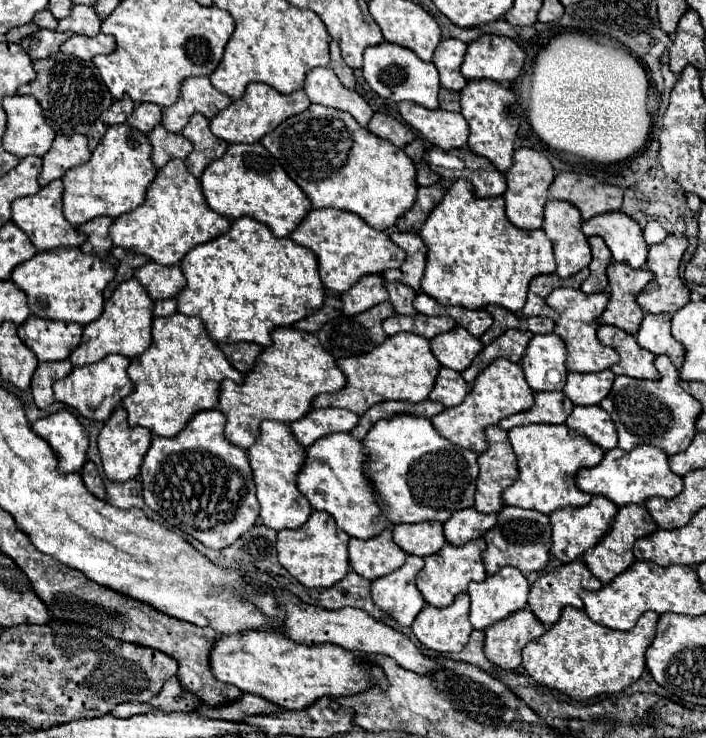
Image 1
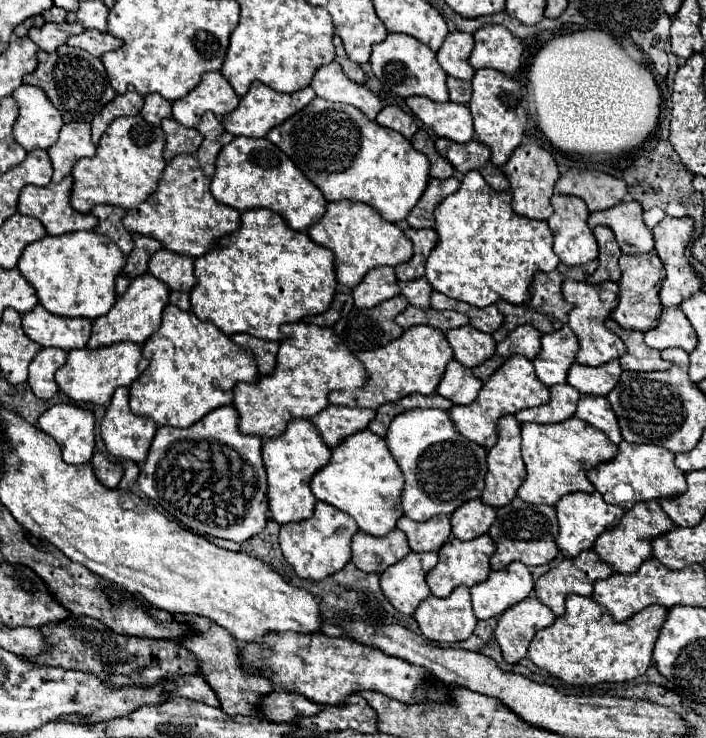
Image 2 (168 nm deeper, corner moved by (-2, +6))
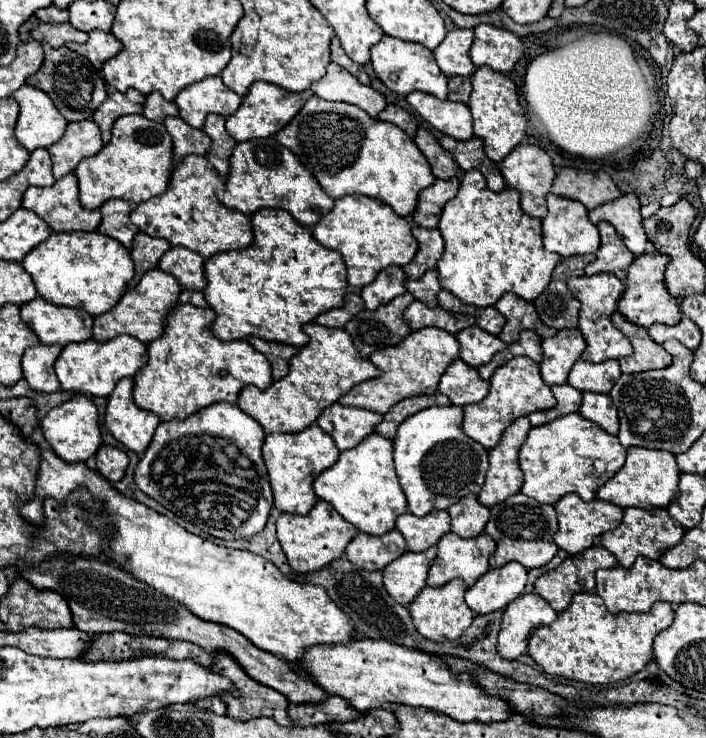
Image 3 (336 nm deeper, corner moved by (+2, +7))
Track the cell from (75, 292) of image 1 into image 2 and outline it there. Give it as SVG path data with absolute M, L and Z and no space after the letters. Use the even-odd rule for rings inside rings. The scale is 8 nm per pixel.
M75 231L69 235L43 237L27 245L19 259L19 271L35 287L39 303L53 315L97 319L105 315L117 299L115 279L125 267L125 255L115 241L95 231Z

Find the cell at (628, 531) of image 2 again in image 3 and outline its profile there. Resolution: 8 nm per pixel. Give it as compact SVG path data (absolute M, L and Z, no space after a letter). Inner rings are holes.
M627 508L623 510L625 516L623 516L623 522L615 528L615 530L609 530L605 534L599 536L599 544L603 548L607 548L615 558L617 562L623 566L623 568L629 568L637 556L645 556L645 558L659 558L663 550L675 546L681 536L683 536L683 526L679 526L669 514L665 508L653 508L653 510L639 510L639 508Z

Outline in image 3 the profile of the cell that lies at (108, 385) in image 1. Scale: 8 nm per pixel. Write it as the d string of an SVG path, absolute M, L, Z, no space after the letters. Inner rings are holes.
M117 336L107 342L97 342L91 338L79 344L67 344L55 362L55 372L61 390L107 398L121 378L135 376L143 364L147 364L147 344L135 340L133 336Z

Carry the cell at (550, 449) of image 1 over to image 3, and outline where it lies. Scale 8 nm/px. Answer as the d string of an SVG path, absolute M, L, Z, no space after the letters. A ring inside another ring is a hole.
M575 412L545 426L531 428L519 450L519 464L525 474L521 494L541 504L555 504L561 496L575 492L585 502L591 502L597 488L625 464L625 448L619 444L617 436L603 432L597 424Z

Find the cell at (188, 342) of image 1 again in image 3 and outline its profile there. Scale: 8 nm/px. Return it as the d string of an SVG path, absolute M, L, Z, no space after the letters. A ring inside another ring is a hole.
M177 304L167 312L165 328L163 328L161 336L147 344L149 362L133 378L133 382L135 382L133 400L139 408L153 412L155 416L159 416L161 422L183 420L215 402L235 404L243 386L253 384L263 390L271 384L271 366L269 366L267 358L261 352L257 352L247 340L231 340L231 342L219 340L209 330L213 320L215 320L215 314L211 308L197 308L193 304Z

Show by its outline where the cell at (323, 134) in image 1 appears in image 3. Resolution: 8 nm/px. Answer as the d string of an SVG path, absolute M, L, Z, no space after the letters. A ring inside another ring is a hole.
M311 96L297 116L275 134L275 140L299 158L299 162L317 178L321 188L331 198L341 198L345 194L365 194L391 206L399 216L409 216L417 204L417 194L435 182L427 158L399 126L371 118L365 110L353 104L327 102L319 96Z

